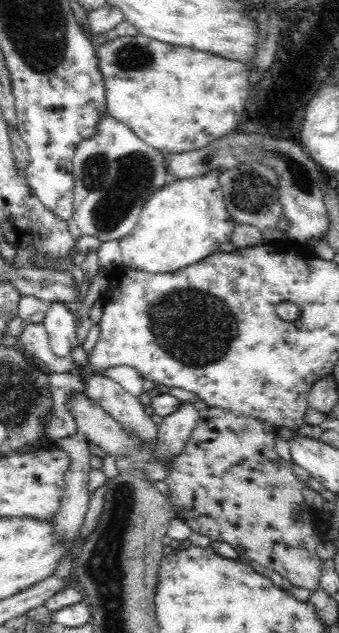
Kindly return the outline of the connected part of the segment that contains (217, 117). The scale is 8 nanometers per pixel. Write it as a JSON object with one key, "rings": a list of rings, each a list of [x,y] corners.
{"rings":[[[139,33],[136,36],[115,36],[97,50],[99,69],[105,86],[106,112],[126,123],[142,140],[167,154],[184,153],[208,146],[212,140],[226,136],[238,126],[244,102],[250,96],[248,70],[240,62],[224,60],[207,52],[188,50],[166,44]]]}

